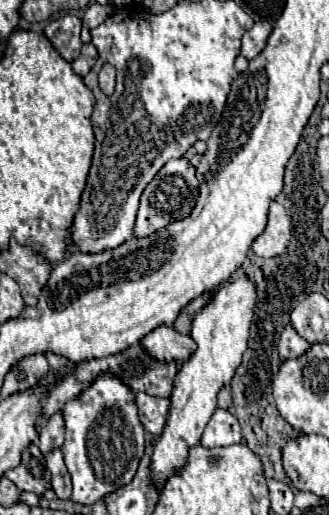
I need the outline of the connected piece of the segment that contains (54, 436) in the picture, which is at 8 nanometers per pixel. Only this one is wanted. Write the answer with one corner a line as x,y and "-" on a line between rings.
53,414
41,428
39,432
39,450
43,452
43,456
49,456
53,450
59,450
63,446
63,416

